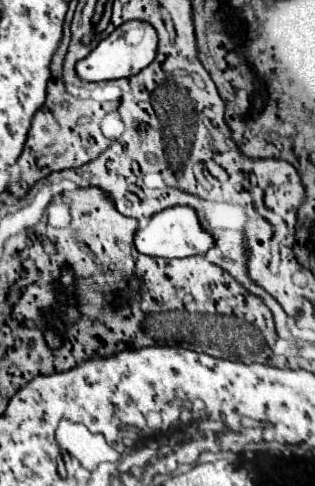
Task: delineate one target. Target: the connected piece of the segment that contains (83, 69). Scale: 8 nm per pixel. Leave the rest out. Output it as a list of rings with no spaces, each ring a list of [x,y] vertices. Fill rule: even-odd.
[[[129,21],[117,27],[107,39],[103,39],[85,59],[81,59],[75,69],[83,81],[109,81],[137,75],[157,57],[157,31],[151,23]]]

